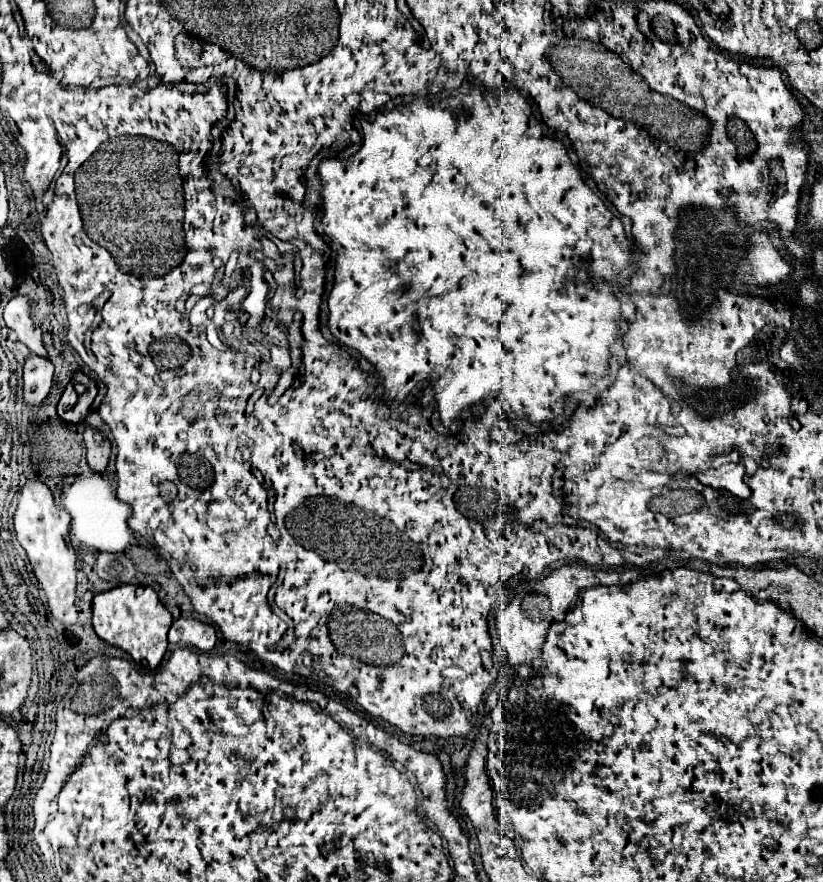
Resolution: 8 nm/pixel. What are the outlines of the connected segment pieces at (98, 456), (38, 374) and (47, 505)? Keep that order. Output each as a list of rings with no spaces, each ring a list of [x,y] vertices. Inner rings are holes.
[[[98,429],[84,431],[84,443],[88,449],[88,465],[94,473],[102,473],[110,459],[110,441]]]
[[[30,355],[24,365],[24,403],[28,407],[40,407],[52,387],[54,365],[48,359]]]
[[[28,481],[22,487],[18,509],[14,513],[16,539],[24,547],[26,555],[30,559],[30,565],[34,569],[34,575],[46,593],[50,613],[58,621],[72,625],[78,621],[78,611],[74,605],[74,599],[76,599],[74,597],[74,593],[76,593],[76,553],[66,543],[68,525],[70,525],[68,513],[62,507],[54,505],[52,493],[44,483]]]

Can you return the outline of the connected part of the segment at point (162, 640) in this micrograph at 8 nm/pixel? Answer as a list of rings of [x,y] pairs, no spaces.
[[[120,585],[110,591],[104,591],[92,601],[92,623],[96,635],[120,649],[124,649],[140,669],[154,671],[166,653],[166,633],[172,625],[170,611],[160,603],[152,587],[144,587],[136,597],[136,585]]]

